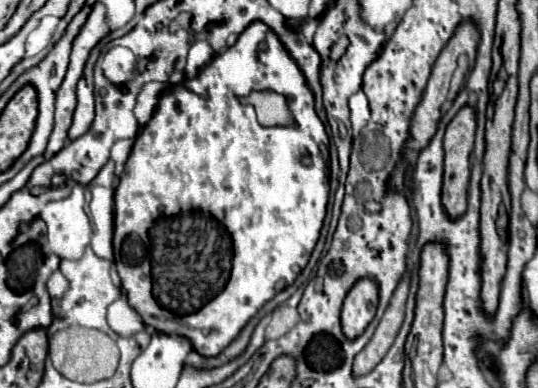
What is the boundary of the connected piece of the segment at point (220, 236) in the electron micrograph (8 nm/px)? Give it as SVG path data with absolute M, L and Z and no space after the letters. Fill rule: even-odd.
M255 21L249 25L239 37L237 43L229 49L225 49L221 55L217 55L209 65L201 69L201 75L179 83L177 87L169 87L165 95L161 97L155 115L151 121L143 127L141 135L135 139L133 151L125 163L125 169L119 177L119 183L115 187L115 231L113 231L113 249L115 249L115 267L121 277L121 287L125 291L125 297L129 305L139 313L141 321L145 327L153 327L157 333L165 335L179 335L187 337L193 351L197 351L203 357L215 357L219 355L237 335L241 329L247 325L247 321L267 303L271 301L277 293L293 285L293 281L299 277L303 267L307 265L311 251L319 239L319 231L327 213L327 199L329 199L329 167L327 167L327 151L323 155L323 145L329 147L329 139L325 133L325 125L315 113L313 105L313 93L309 93L309 87L305 85L305 77L301 77L301 69L293 65L293 59L285 49L281 49L281 41L277 41L277 35L261 21ZM259 87L275 87L275 93L285 95L287 99L293 99L293 125L283 125L283 127L261 127L255 117L253 105L247 101L251 91L263 91ZM311 153L311 165L303 165L301 157ZM181 215L181 235L179 235L179 271L169 263L163 263L163 275L153 275L153 257L151 257L151 239L149 231L153 227L153 221L157 217L179 217Z

